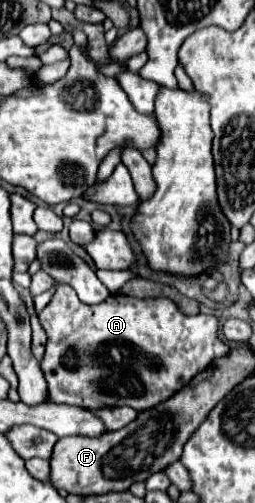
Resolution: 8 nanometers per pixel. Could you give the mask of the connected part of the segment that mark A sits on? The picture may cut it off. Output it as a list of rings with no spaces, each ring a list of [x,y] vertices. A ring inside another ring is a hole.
[[[56,285],[52,301],[40,311],[38,319],[48,335],[46,353],[40,367],[48,383],[50,399],[54,403],[68,403],[94,411],[120,405],[128,405],[138,411],[152,409],[178,393],[194,375],[206,371],[214,359],[230,353],[230,345],[220,339],[218,319],[214,315],[184,315],[168,297],[136,299],[118,293],[114,297],[110,295],[98,305],[86,305],[78,299],[70,285]]]

